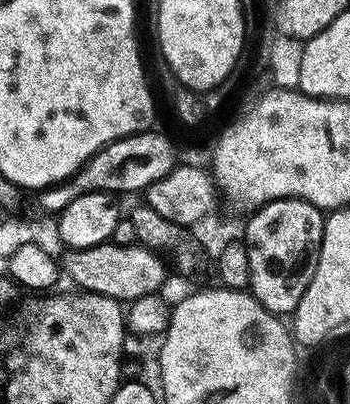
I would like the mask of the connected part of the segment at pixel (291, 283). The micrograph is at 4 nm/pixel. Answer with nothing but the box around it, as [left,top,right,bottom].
[245,197,324,315]

